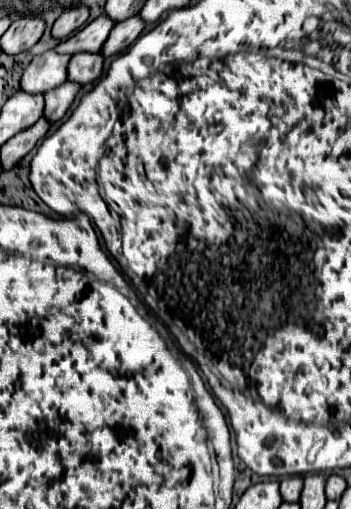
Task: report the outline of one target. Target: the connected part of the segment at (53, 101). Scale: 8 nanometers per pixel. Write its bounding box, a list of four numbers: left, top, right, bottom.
[45,81,81,121]

